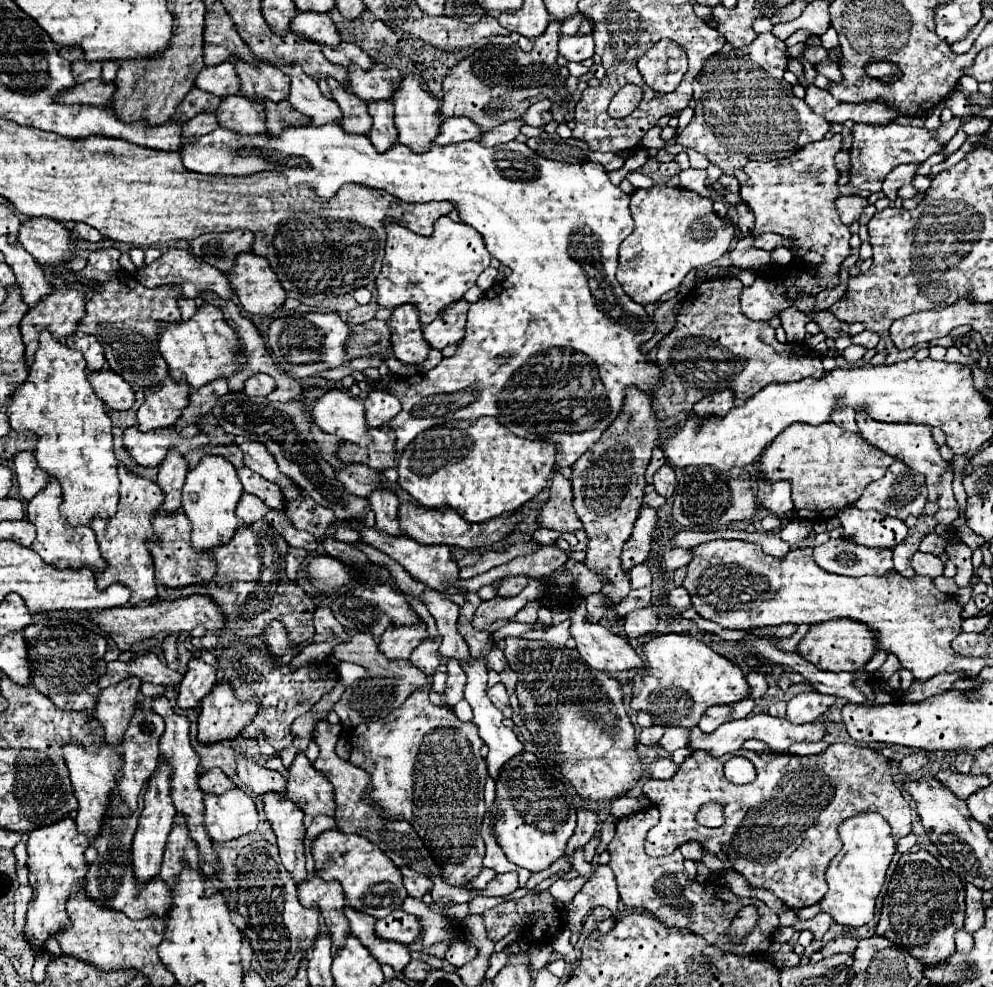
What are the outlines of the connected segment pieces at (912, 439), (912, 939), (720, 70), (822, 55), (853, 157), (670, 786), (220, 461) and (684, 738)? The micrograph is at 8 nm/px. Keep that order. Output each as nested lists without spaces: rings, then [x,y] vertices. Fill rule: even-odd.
[[[856,412],[856,422],[860,426],[860,434],[868,440],[868,444],[880,448],[882,452],[902,460],[906,466],[910,466],[914,472],[922,474],[926,478],[928,488],[928,500],[936,502],[940,508],[954,508],[958,510],[958,502],[952,492],[952,466],[946,462],[940,452],[938,444],[932,438],[930,426],[911,423],[886,423],[872,420],[866,412]]]
[[[928,850],[906,852],[890,878],[876,934],[902,946],[924,966],[942,964],[956,952],[954,934],[964,930],[964,896],[962,880],[952,870],[942,868]]]
[[[772,32],[760,34],[752,44],[744,48],[734,48],[727,54],[714,54],[704,62],[704,68],[694,78],[694,118],[692,122],[678,134],[676,142],[684,146],[686,150],[692,148],[700,154],[704,154],[712,164],[716,164],[724,174],[734,176],[736,170],[744,168],[748,160],[780,160],[788,158],[802,146],[822,140],[828,132],[830,124],[826,118],[814,114],[804,100],[796,98],[792,94],[792,86],[784,80],[784,70],[788,58],[784,56],[786,44],[778,40]]]
[[[806,46],[803,56],[811,64],[815,64],[827,58],[828,52],[821,46]]]
[[[854,124],[852,126],[852,150],[850,150],[850,186],[868,192],[880,192],[880,186],[890,170],[898,164],[924,162],[930,154],[940,152],[942,144],[936,142],[934,132],[926,128],[912,128],[900,124]]]
[[[832,744],[822,754],[816,756],[794,756],[794,754],[776,754],[776,752],[752,752],[738,750],[740,756],[748,758],[756,768],[756,780],[752,784],[736,786],[724,776],[724,764],[732,754],[714,758],[704,750],[692,752],[678,768],[670,780],[648,780],[642,786],[642,794],[652,800],[660,810],[660,822],[646,834],[646,854],[648,856],[666,856],[672,854],[680,844],[696,840],[712,854],[724,852],[732,862],[732,868],[740,872],[752,888],[766,888],[774,892],[786,906],[804,908],[820,902],[828,890],[824,872],[830,860],[842,848],[836,844],[836,826],[852,814],[858,812],[878,812],[882,814],[890,828],[892,836],[898,840],[908,836],[912,810],[904,800],[900,788],[892,780],[890,760],[878,756],[874,750],[854,744]],[[718,802],[724,808],[724,824],[720,828],[706,828],[696,822],[696,814],[702,804]]]
[[[206,454],[192,470],[188,470],[186,484],[182,490],[182,510],[190,516],[192,548],[196,552],[226,544],[234,536],[236,528],[240,526],[236,518],[236,504],[240,502],[242,492],[244,488],[236,474],[236,468],[224,456]]]
[[[668,728],[666,734],[660,738],[660,746],[674,752],[678,748],[686,748],[690,742],[690,730],[686,728]]]

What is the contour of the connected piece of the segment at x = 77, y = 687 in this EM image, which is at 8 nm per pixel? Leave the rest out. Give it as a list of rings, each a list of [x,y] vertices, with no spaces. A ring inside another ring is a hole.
[[[52,618],[28,624],[22,634],[32,668],[32,686],[40,694],[50,698],[60,710],[86,712],[88,716],[94,716],[100,696],[98,680],[106,674],[106,660],[102,658],[108,650],[106,638],[88,630],[82,624]]]

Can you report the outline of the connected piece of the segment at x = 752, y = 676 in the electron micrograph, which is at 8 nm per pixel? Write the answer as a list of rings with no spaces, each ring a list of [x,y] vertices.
[[[752,670],[752,672],[746,676],[746,682],[750,684],[750,696],[752,696],[752,698],[760,698],[760,696],[764,696],[766,690],[768,690],[768,674],[766,674],[766,672]]]

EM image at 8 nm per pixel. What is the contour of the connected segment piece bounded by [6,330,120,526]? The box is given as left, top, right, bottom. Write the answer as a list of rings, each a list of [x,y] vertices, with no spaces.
[[[48,330],[40,334],[40,346],[34,356],[34,362],[28,368],[28,378],[14,388],[8,400],[8,420],[14,430],[30,432],[38,436],[36,444],[36,460],[42,470],[50,476],[58,478],[62,484],[62,518],[68,524],[90,524],[94,514],[104,518],[116,512],[118,504],[118,460],[114,458],[112,450],[112,422],[108,418],[104,402],[94,394],[88,378],[86,378],[86,360],[80,350],[68,348],[66,344],[58,342]]]

